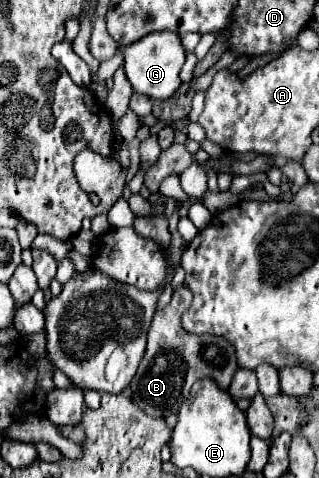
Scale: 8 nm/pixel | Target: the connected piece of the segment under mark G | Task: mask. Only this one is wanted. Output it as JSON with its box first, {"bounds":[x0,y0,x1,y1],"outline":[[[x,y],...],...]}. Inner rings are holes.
{"bounds":[123,32,185,102],"outline":[[[151,32],[149,36],[143,36],[141,40],[133,42],[123,50],[125,56],[125,76],[133,88],[135,94],[143,94],[151,100],[165,102],[173,98],[177,88],[181,86],[179,72],[185,64],[185,46],[181,44],[181,38],[173,32]]]}

